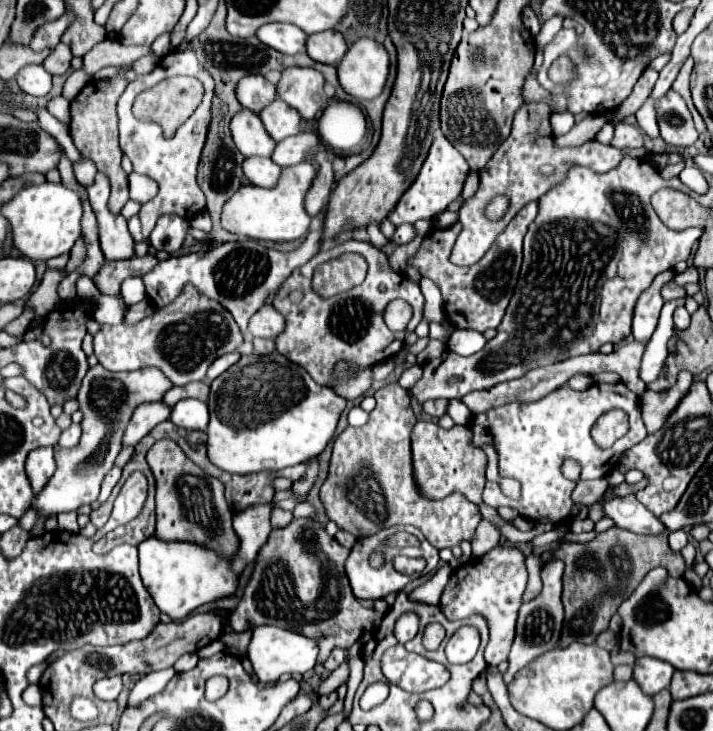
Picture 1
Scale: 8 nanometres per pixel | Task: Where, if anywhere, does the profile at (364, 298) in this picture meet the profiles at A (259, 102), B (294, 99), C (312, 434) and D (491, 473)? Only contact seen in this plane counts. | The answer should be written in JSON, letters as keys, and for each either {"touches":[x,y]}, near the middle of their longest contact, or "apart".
{"A":"apart","B":"apart","C":{"touches":[303,368]},"D":"apart"}

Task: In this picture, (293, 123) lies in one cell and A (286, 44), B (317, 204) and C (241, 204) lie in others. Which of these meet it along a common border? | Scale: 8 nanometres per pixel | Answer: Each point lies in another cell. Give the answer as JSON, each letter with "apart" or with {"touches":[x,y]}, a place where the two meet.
{"A":"apart","B":"apart","C":"apart"}

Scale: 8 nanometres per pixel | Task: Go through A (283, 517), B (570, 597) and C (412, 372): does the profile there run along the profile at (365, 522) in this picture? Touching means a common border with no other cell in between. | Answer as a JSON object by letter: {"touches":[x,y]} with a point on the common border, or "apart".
{"A":"apart","B":"apart","C":{"touches":[402,386]}}

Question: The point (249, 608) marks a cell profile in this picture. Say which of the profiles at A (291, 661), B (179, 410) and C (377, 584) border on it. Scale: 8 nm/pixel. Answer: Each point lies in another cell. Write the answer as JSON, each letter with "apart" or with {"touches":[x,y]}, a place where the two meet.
{"A":{"touches":[293,630]},"B":"apart","C":{"touches":[348,578]}}

